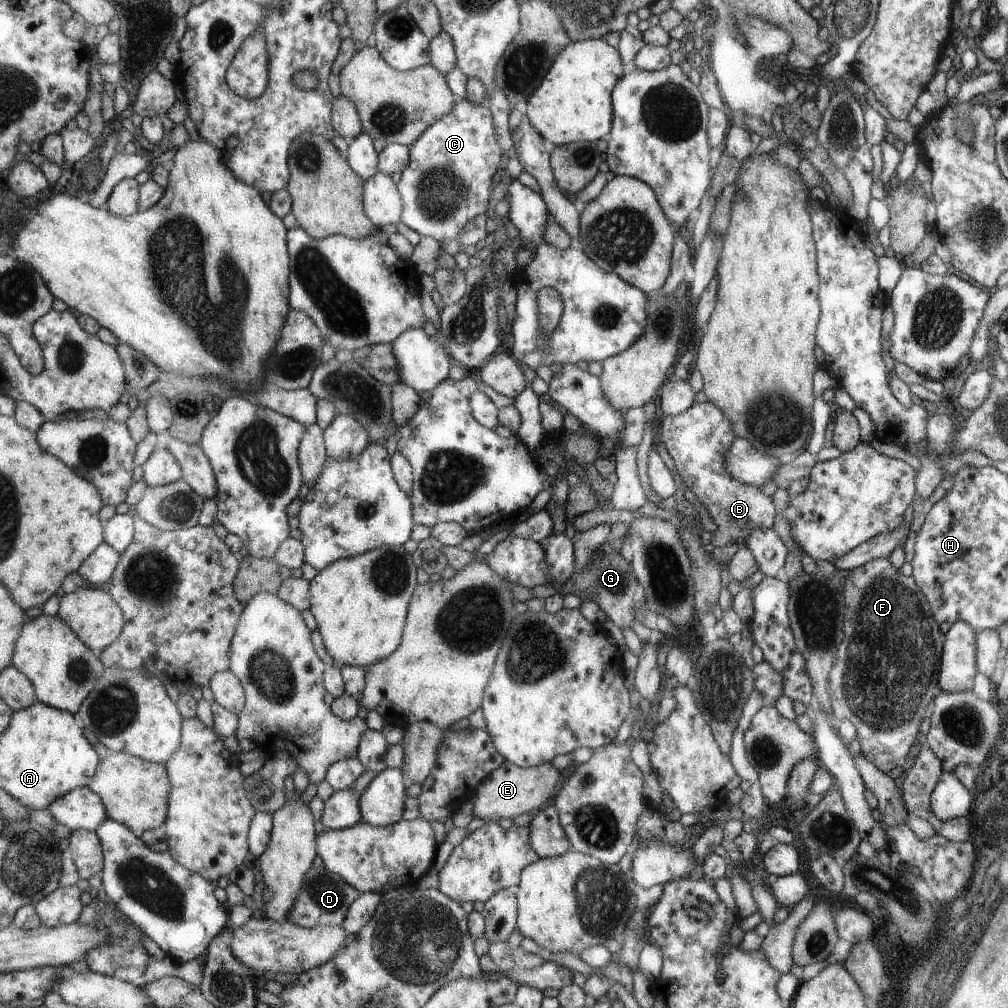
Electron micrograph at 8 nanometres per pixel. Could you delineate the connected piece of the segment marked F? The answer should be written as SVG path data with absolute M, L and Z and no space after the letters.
M887 557L871 559L860 567L850 569L849 576L840 584L844 602L843 638L837 645L833 666L828 672L830 705L838 722L849 720L855 727L860 754L872 762L877 770L887 773L909 752L909 746L917 736L919 722L923 720L929 704L929 696L925 696L925 692L927 688L938 684L946 636L939 632L939 626L935 624L926 595L923 595L921 608L922 589L913 576L899 574Z

